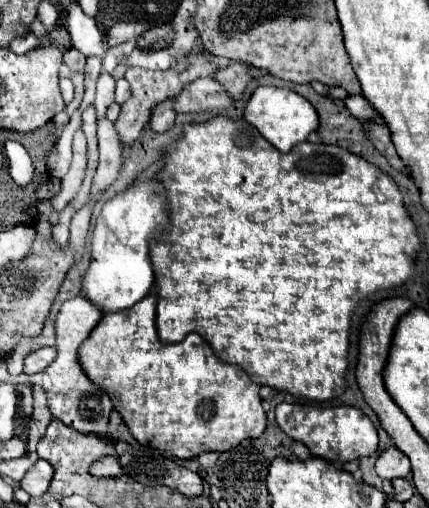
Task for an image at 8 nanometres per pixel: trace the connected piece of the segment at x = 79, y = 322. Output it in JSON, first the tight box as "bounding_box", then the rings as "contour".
{"bounding_box":[28,293,112,435],"contour":[[[82,293],[64,301],[62,309],[56,317],[56,349],[58,357],[48,365],[44,371],[28,375],[28,381],[34,385],[40,385],[48,395],[48,407],[52,415],[60,421],[64,421],[68,427],[74,427],[76,431],[84,433],[96,433],[106,435],[108,417],[112,411],[112,401],[96,383],[88,379],[84,373],[80,361],[78,361],[78,347],[84,343],[84,339],[92,333],[92,329],[102,319],[102,311],[98,305],[88,301]]]}

